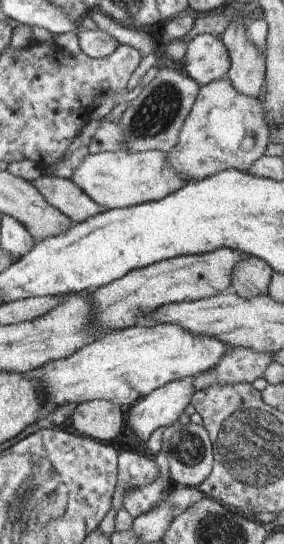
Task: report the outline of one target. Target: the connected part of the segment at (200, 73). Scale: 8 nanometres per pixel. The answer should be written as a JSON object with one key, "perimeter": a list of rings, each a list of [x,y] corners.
{"perimeter":[[[196,35],[188,40],[184,69],[201,86],[227,77],[231,67],[230,51],[219,35]]]}

